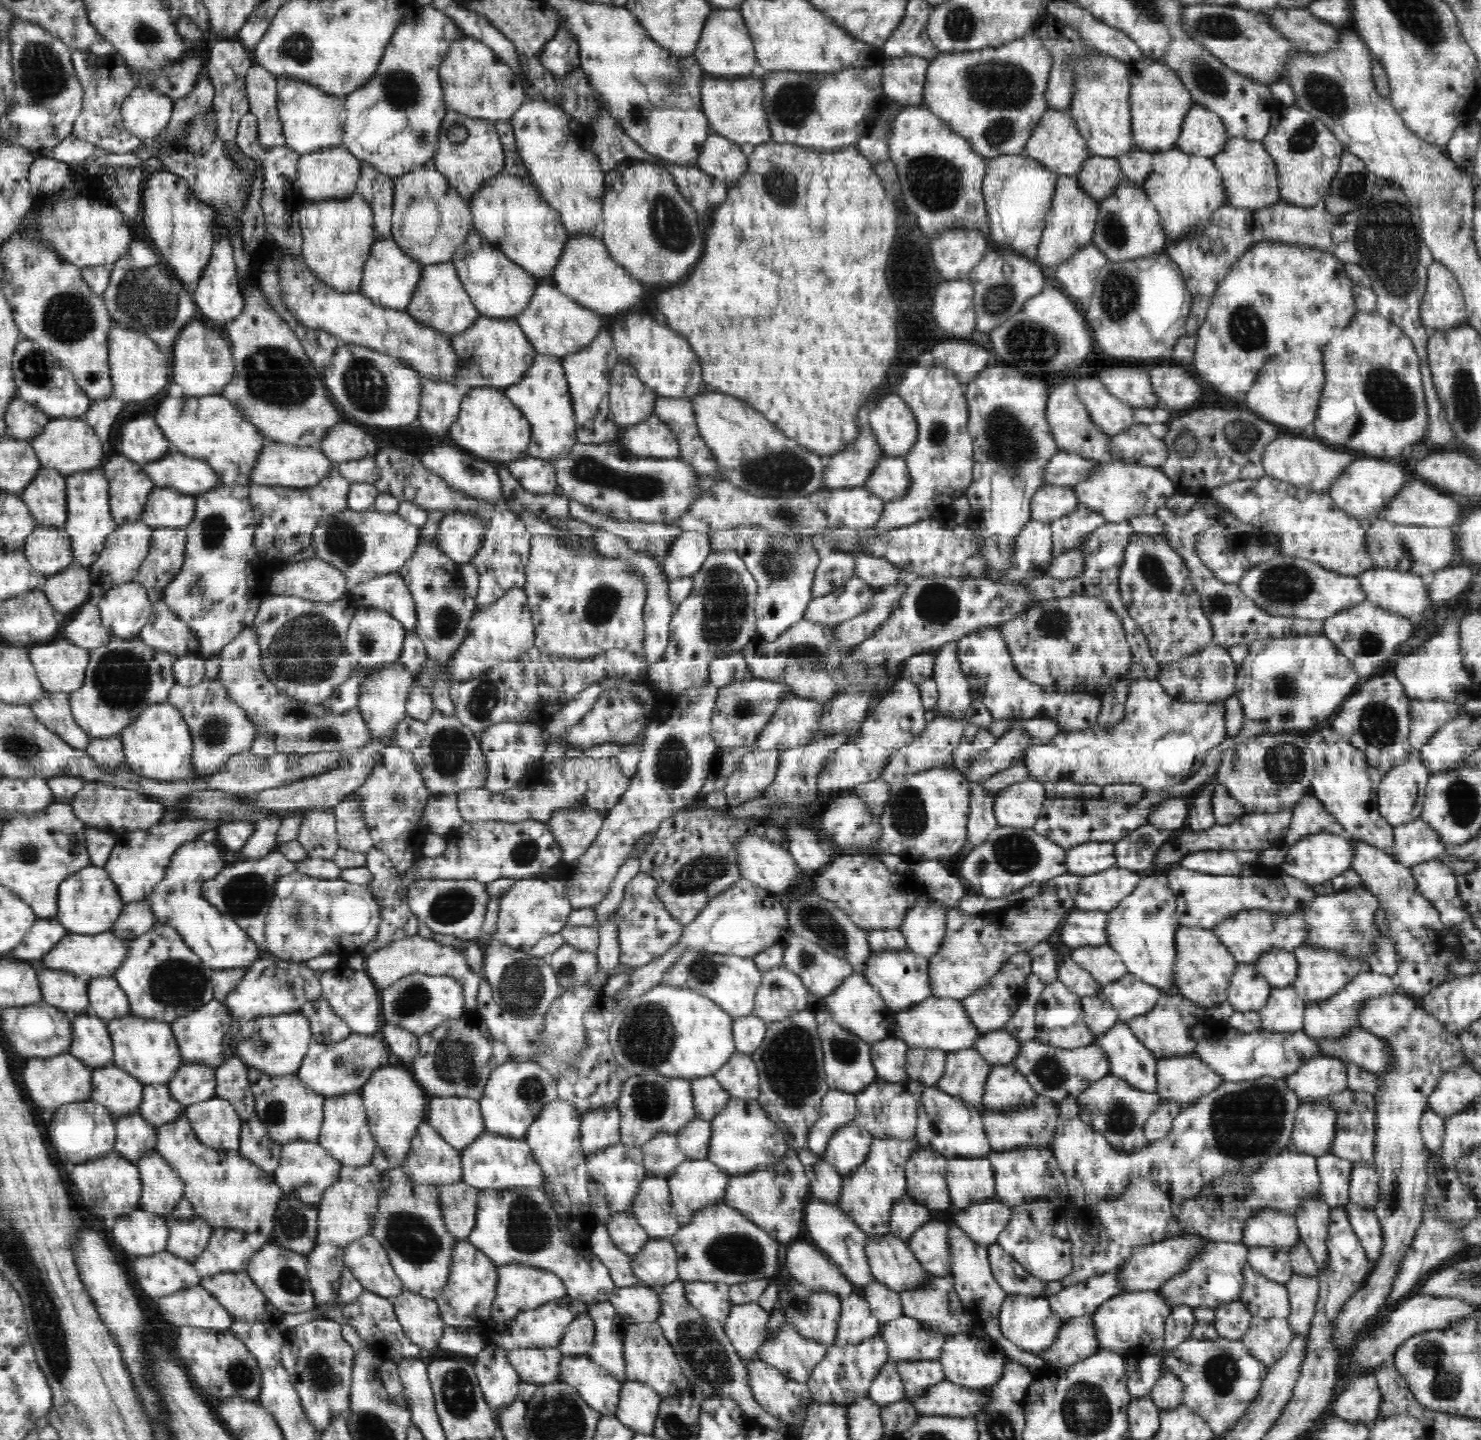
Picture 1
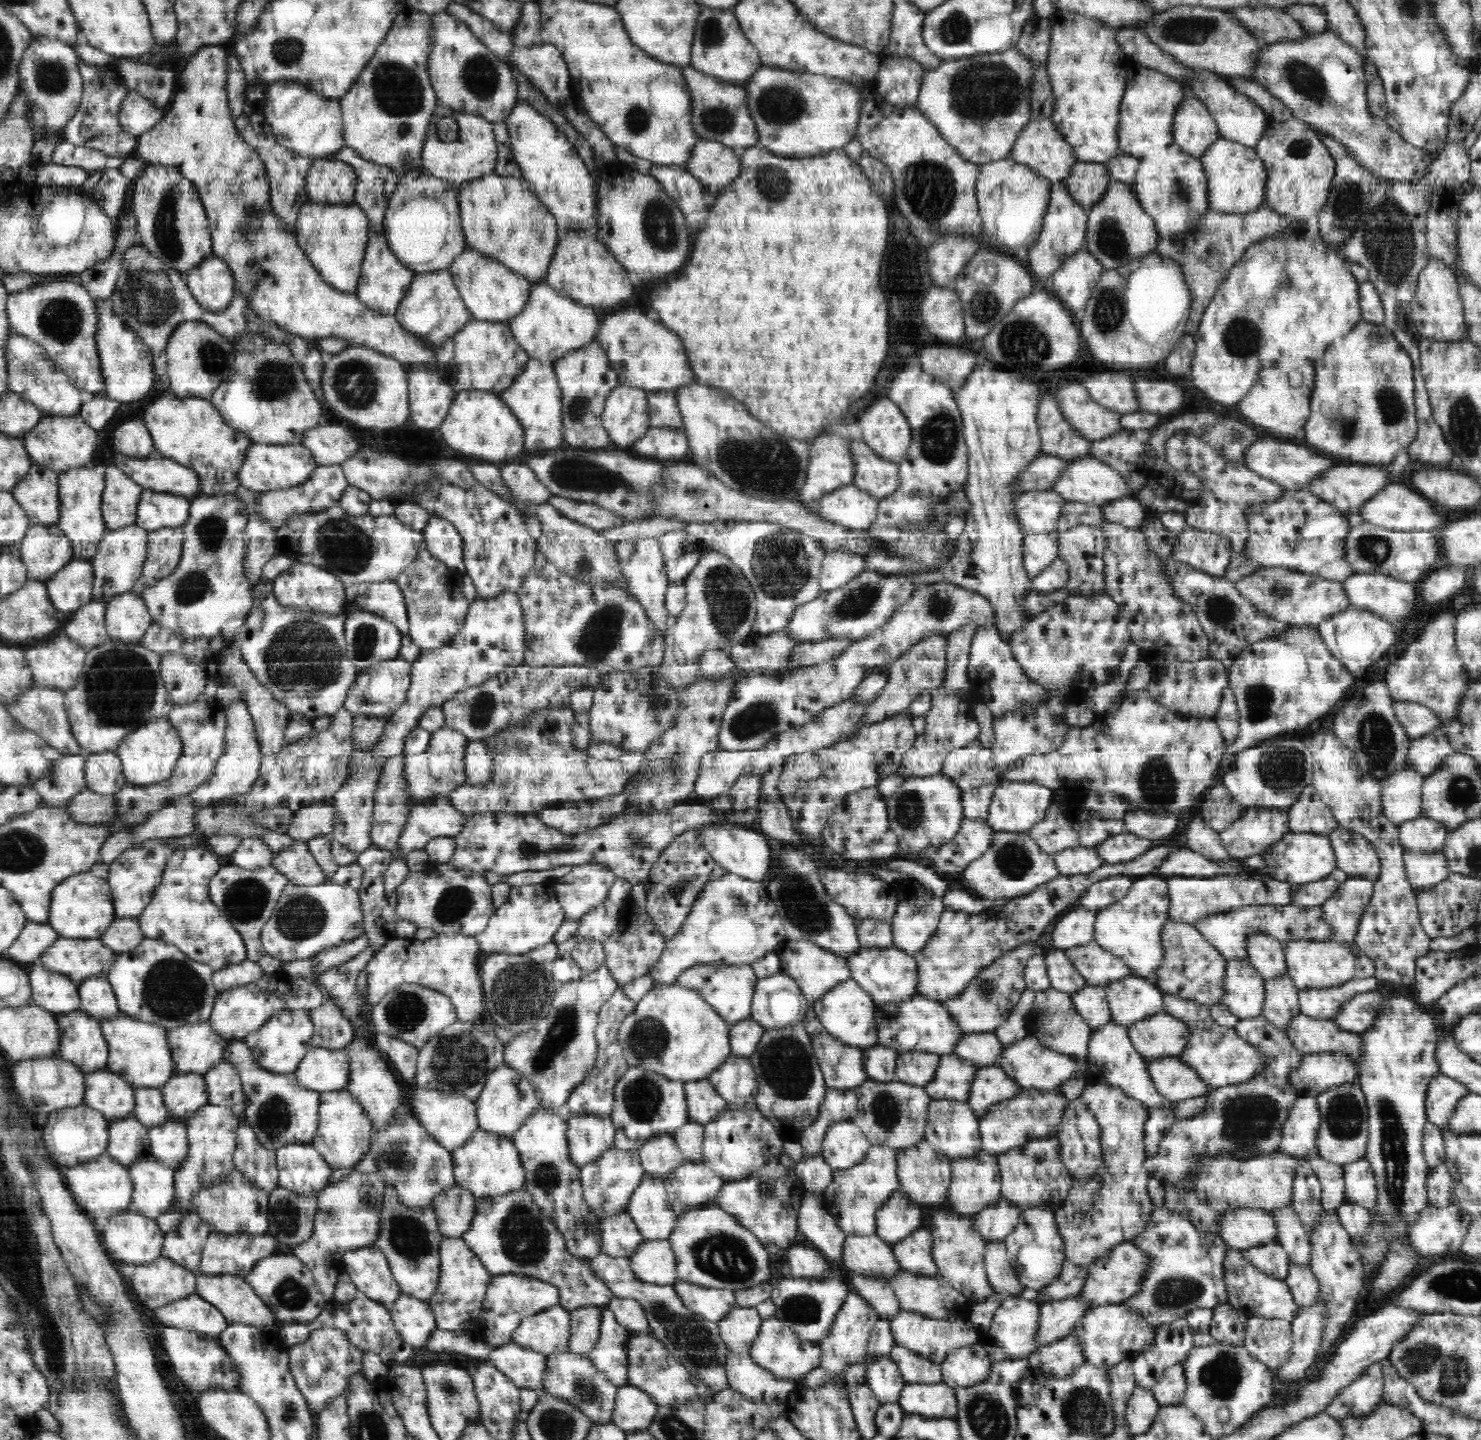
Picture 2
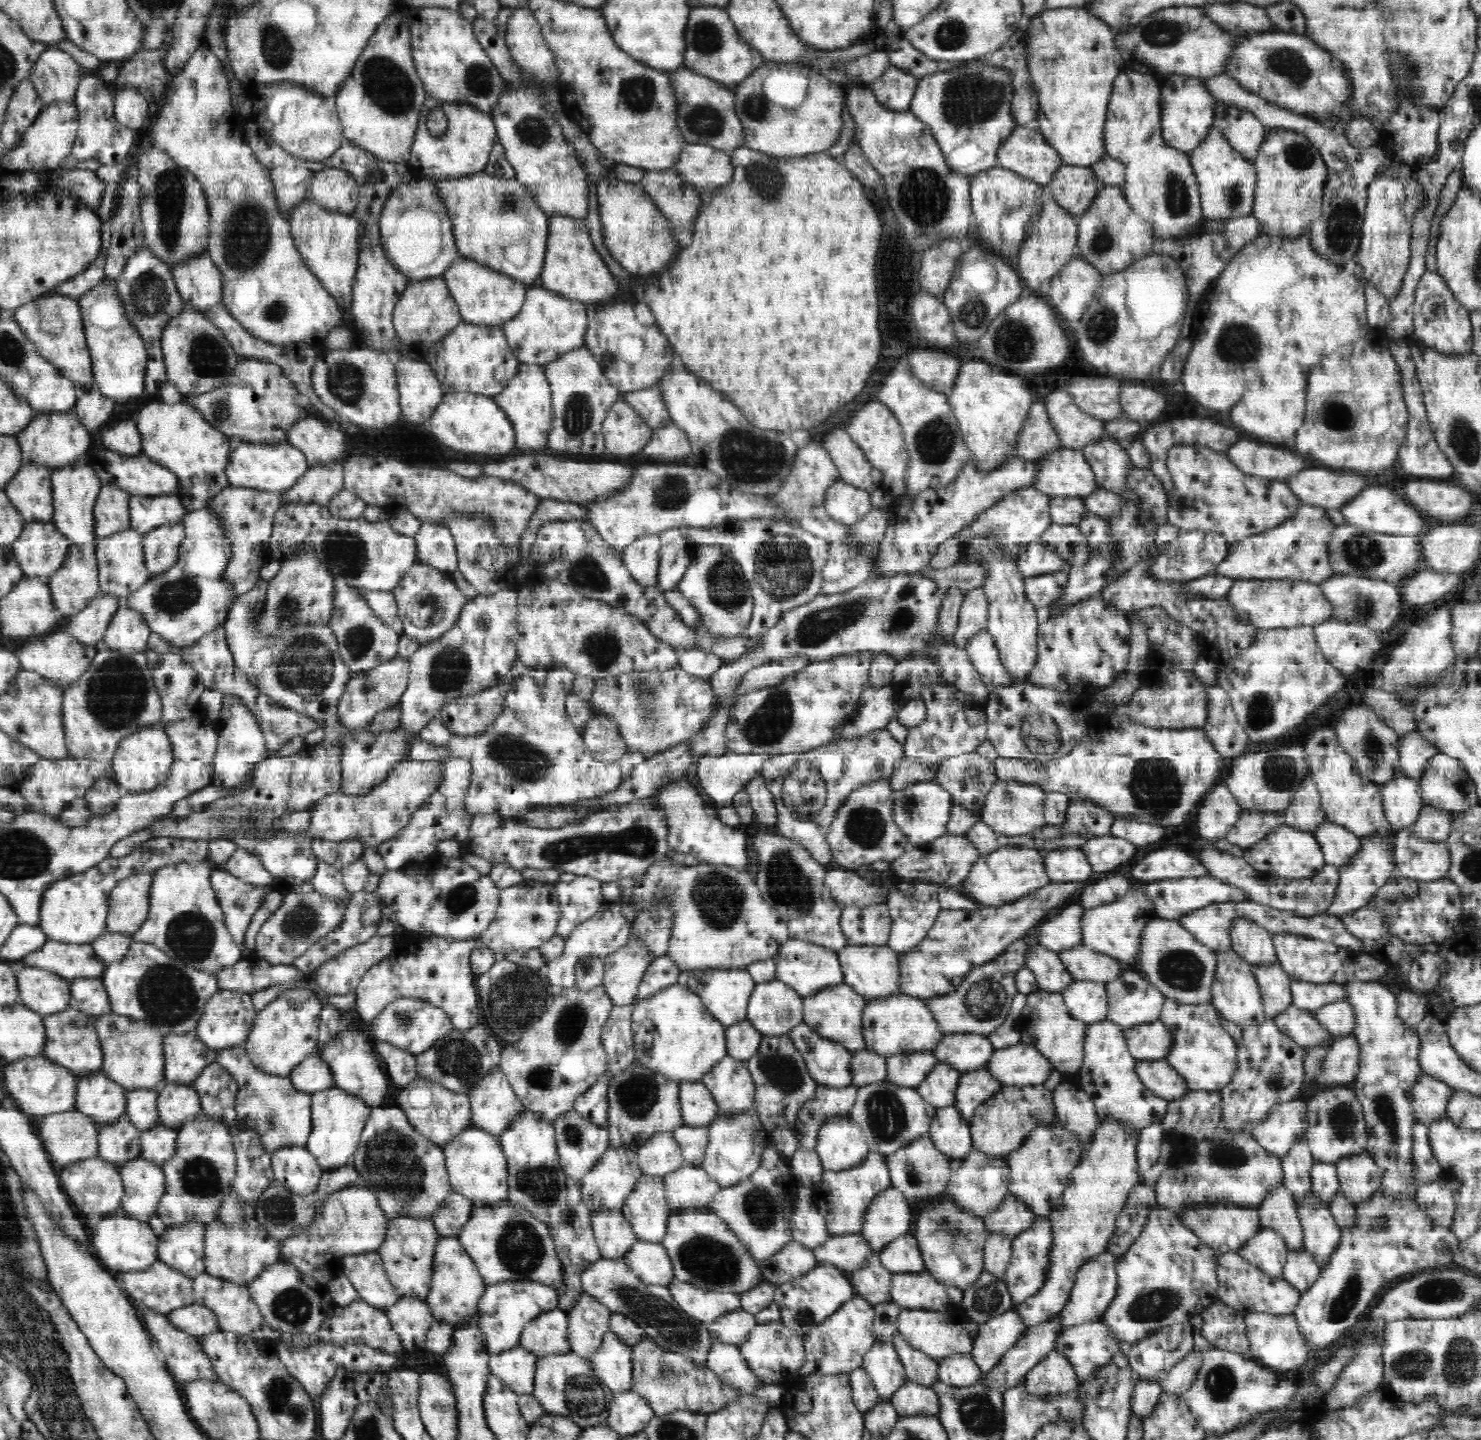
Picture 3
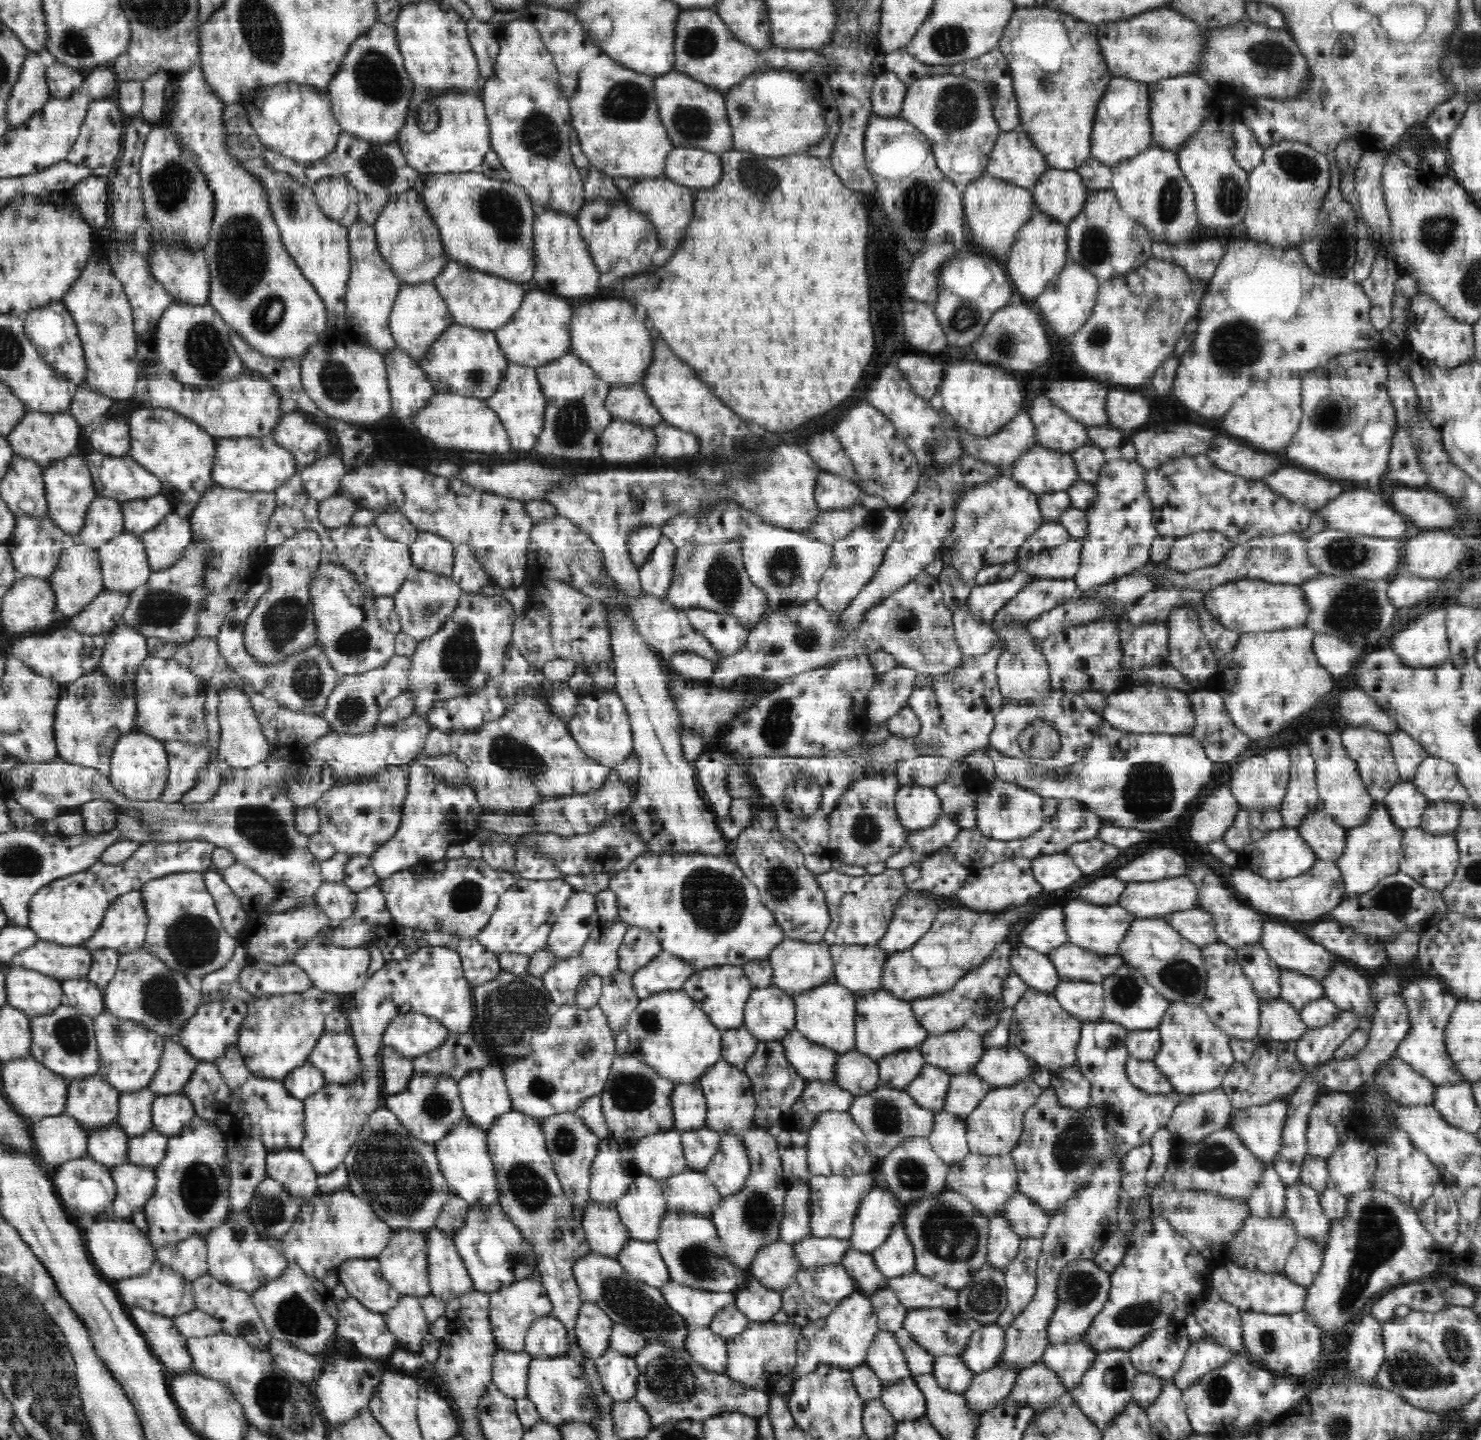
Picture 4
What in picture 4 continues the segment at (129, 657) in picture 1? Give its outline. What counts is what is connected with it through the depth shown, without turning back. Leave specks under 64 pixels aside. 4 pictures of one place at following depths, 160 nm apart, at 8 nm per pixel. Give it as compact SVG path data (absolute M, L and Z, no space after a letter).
M101 670L88 672L73 683L61 685L54 721L57 756L68 764L79 764L109 776L111 756L118 739L134 732L137 713L135 676L108 689L109 680Z

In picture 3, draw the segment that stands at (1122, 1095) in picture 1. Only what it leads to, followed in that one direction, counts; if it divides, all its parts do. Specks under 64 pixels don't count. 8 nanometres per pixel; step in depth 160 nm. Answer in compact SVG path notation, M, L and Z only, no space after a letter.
M1106 1118L1094 1135L1094 1142L1072 1170L1069 1185L1060 1200L1060 1207L1048 1214L1052 1229L1052 1248L1044 1285L1036 1294L1018 1304L1023 1328L1052 1322L1052 1318L1064 1308L1074 1286L1078 1269L1090 1259L1102 1254L1110 1237L1115 1233L1117 1216L1122 1214L1129 1192L1142 1184L1138 1172L1138 1133L1128 1134L1117 1120Z

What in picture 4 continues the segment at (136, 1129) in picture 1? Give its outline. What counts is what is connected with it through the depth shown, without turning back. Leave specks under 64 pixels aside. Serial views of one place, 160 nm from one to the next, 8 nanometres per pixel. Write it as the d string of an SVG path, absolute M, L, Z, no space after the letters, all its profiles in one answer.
M115 1124L89 1133L87 1156L113 1168L127 1162L130 1138Z

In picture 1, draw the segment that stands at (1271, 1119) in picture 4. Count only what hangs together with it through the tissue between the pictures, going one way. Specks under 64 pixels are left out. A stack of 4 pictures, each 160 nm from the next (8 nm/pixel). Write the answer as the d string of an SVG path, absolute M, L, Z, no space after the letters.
M1326 1097L1302 1102L1298 1107L1291 1149L1302 1154L1322 1156L1334 1144L1336 1113Z

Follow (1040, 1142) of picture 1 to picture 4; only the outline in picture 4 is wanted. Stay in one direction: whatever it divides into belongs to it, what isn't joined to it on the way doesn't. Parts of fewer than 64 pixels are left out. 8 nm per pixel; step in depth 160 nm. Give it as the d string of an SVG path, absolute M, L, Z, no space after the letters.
M1030 1077L1016 1085L990 1089L978 1106L964 1118L970 1153L994 1156L1010 1153L1016 1148L1022 1136L1025 1112L1034 1105L1043 1089L1036 1085Z

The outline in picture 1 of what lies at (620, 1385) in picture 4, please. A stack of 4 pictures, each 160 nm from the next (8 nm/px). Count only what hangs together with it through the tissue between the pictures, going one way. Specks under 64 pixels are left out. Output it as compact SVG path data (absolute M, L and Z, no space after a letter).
M606 1300L606 1302L589 1304L587 1312L592 1317L595 1324L595 1339L588 1353L588 1357L596 1364L603 1366L616 1380L624 1382L626 1380L623 1347L623 1334L626 1325L624 1320L616 1312L613 1304L608 1300Z

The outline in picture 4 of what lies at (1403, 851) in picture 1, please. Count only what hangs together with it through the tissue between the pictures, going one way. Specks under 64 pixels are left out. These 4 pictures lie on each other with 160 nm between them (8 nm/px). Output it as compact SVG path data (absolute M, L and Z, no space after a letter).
M1431 801L1425 808L1420 828L1434 834L1454 833L1460 825L1463 803Z

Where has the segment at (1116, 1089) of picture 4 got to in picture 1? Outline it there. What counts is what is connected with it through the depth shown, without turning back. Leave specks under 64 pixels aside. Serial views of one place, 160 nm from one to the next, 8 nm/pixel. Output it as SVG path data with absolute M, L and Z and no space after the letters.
M1120 1020L1106 1034L1095 1038L1110 1063L1110 1075L1116 1076L1142 1092L1157 1092L1159 1059L1138 1040Z

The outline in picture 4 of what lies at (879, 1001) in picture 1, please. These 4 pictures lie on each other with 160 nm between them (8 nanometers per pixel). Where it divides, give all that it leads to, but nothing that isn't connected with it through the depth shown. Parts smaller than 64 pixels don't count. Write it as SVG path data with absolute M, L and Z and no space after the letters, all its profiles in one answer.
M826 982L809 991L802 991L793 998L796 1005L796 1031L808 1041L836 1053L855 1050L857 994L854 991L836 982Z

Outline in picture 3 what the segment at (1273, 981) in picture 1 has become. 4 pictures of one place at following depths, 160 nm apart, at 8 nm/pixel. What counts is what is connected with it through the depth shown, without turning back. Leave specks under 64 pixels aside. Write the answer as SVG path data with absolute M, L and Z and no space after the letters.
M1238 917L1229 928L1231 948L1252 965L1271 965L1277 962L1271 932L1246 917Z

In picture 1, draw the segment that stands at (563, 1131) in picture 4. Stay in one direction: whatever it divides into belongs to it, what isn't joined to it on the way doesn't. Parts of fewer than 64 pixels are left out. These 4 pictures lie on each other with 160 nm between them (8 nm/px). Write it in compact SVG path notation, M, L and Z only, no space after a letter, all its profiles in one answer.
M616 1106L583 1113L580 1126L580 1147L586 1157L620 1143L621 1116Z

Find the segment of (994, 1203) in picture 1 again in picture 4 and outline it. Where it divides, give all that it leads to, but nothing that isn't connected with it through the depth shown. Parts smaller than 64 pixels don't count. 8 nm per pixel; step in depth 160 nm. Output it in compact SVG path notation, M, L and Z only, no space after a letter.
M1020 1192L1006 1201L1003 1212L1012 1229L1023 1238L1042 1239L1051 1217L1038 1203Z

